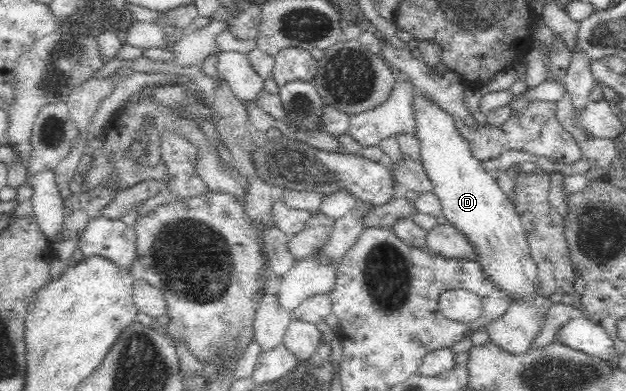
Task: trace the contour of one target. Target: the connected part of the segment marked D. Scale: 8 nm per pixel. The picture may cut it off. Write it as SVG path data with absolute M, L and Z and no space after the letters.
M417 94L413 111L416 138L421 148L421 162L432 181L435 195L440 199L442 214L473 246L475 262L493 286L505 292L512 303L529 303L539 297L538 267L533 261L527 232L520 215L501 191L496 178L485 172L475 158L470 145L457 132L451 114L443 111L427 97Z

